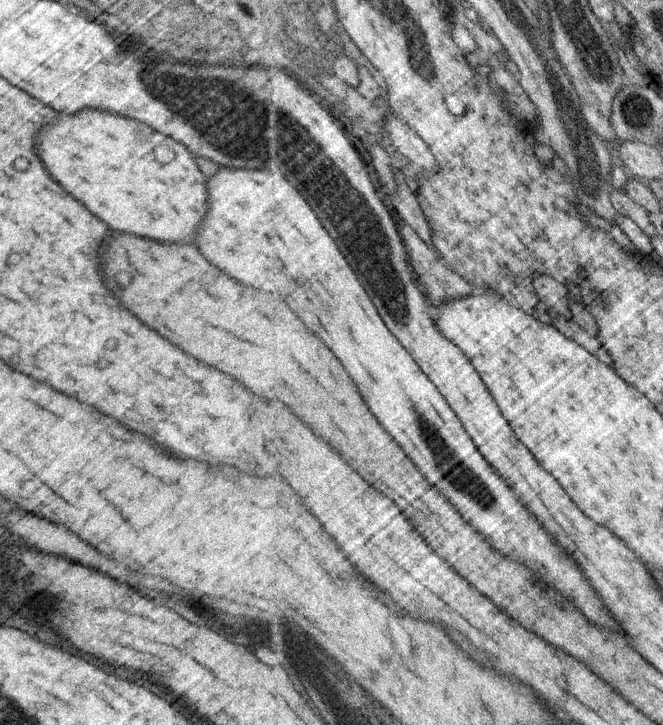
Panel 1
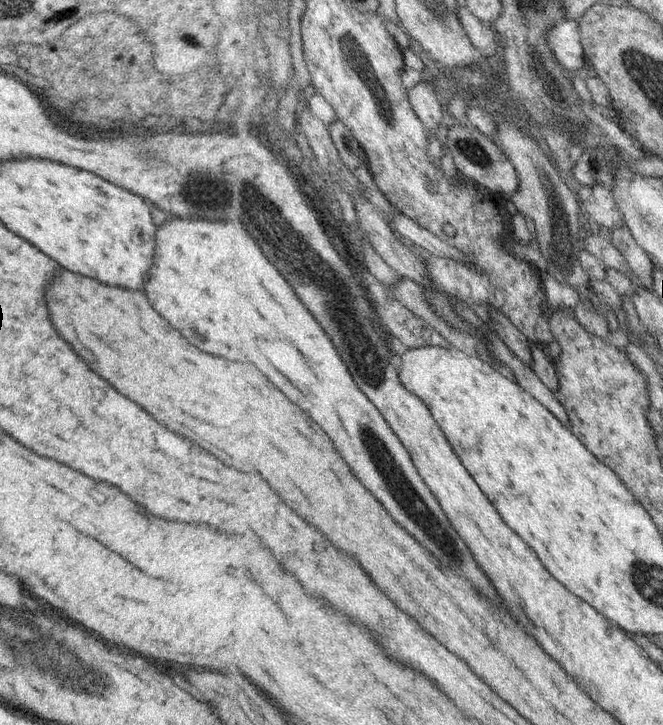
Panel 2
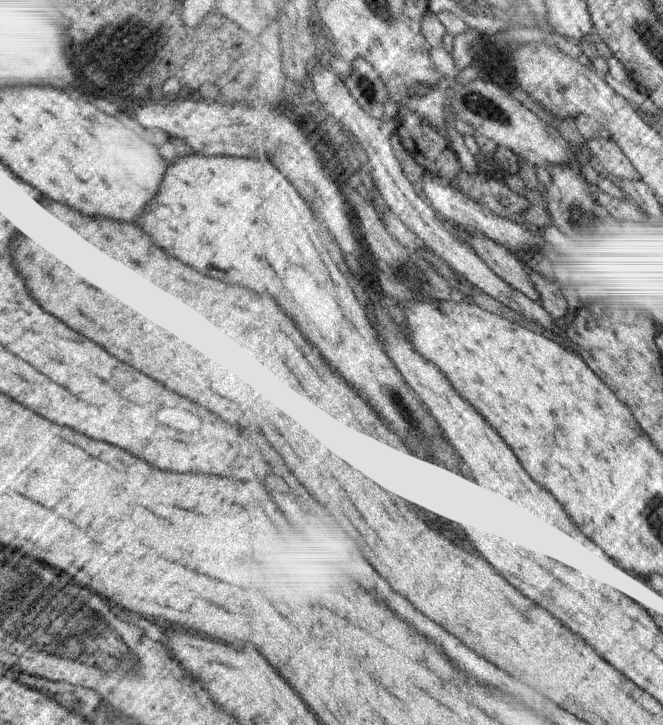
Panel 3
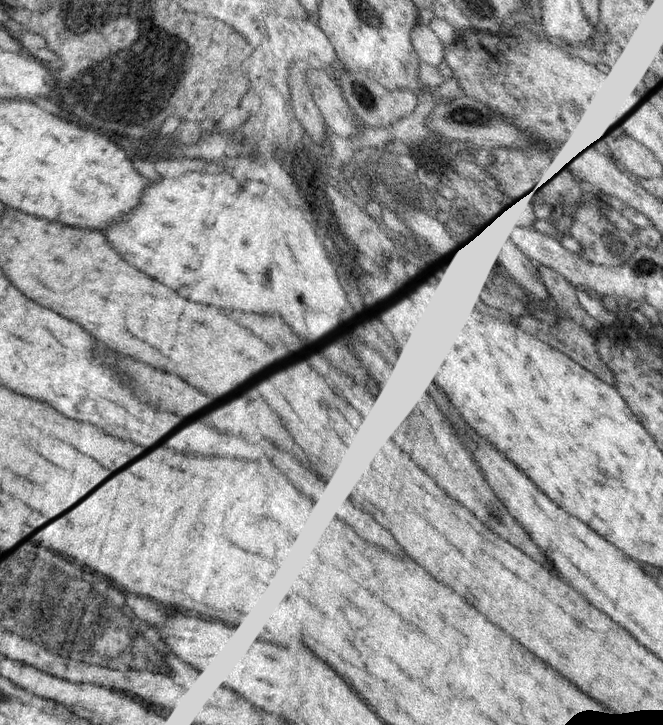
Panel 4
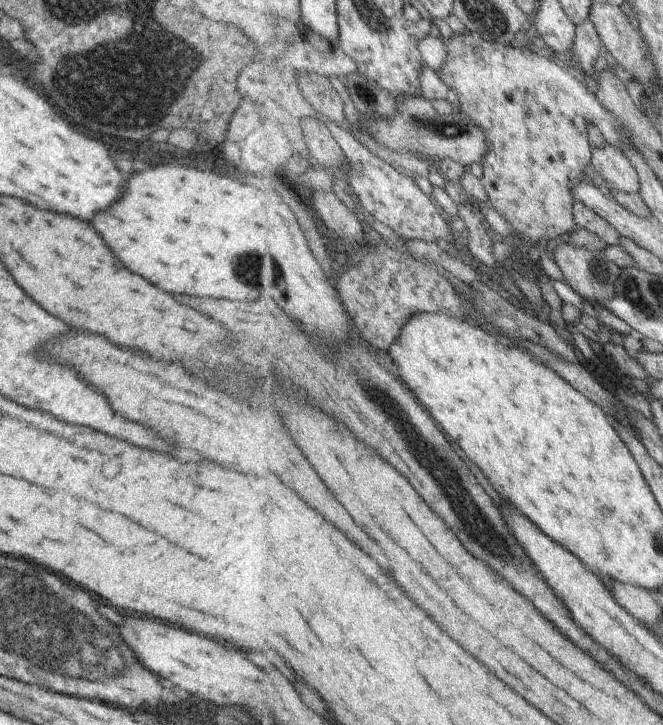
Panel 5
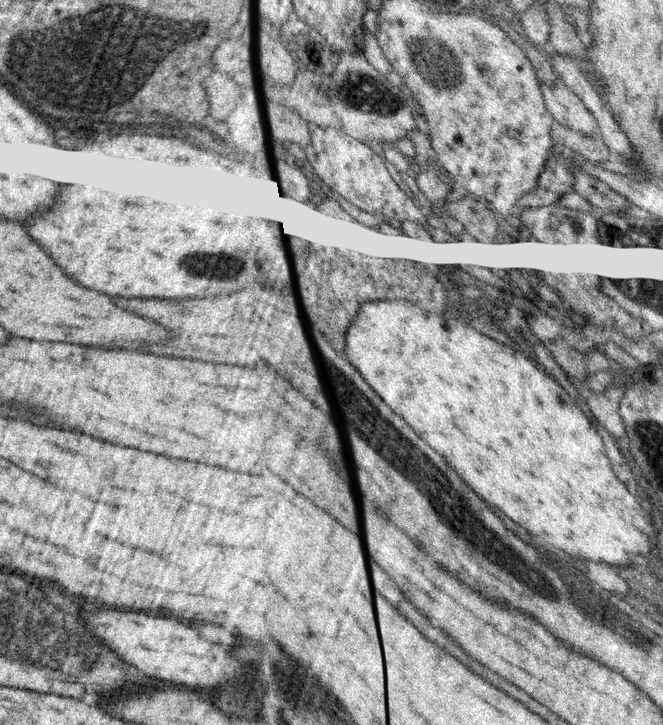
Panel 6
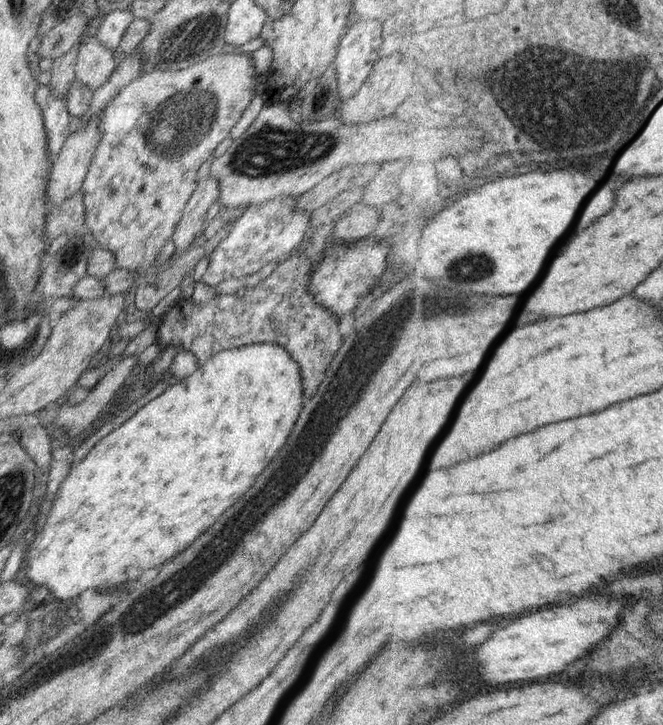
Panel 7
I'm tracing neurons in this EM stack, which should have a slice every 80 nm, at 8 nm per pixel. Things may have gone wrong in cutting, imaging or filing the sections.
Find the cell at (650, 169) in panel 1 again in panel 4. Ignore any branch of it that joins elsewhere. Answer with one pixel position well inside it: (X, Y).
(626, 149)

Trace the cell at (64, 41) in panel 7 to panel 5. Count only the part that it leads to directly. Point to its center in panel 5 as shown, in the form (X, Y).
(625, 43)

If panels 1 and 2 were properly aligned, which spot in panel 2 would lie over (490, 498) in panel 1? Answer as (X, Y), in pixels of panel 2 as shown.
(459, 551)

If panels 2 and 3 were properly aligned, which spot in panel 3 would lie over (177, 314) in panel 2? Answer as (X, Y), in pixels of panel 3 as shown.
(199, 253)

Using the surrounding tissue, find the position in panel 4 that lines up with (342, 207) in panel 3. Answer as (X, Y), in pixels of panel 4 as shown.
(348, 228)

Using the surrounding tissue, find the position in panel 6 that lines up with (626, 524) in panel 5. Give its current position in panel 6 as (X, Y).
(604, 514)

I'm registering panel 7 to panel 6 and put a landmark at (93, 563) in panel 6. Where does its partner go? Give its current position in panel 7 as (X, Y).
(565, 562)

